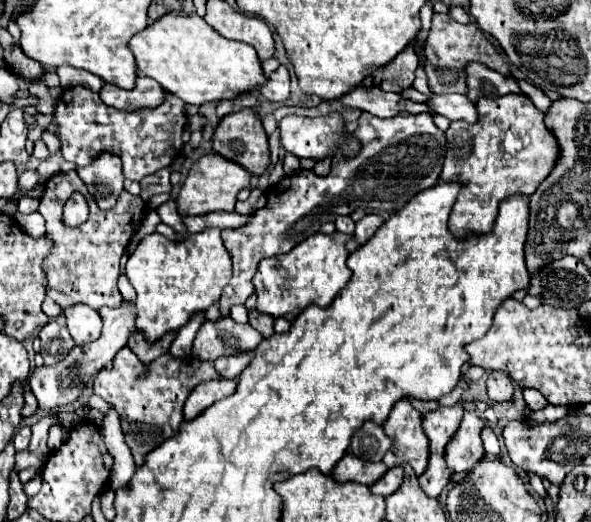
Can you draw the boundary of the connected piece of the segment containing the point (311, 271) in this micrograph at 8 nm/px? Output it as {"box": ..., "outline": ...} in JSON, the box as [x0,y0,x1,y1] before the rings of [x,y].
{"box":[253,231,351,319],"outline":[[[335,231],[333,235],[315,233],[303,239],[299,245],[295,245],[295,249],[291,249],[289,253],[281,257],[263,259],[253,277],[253,285],[257,293],[257,309],[269,313],[271,317],[295,319],[299,311],[303,311],[309,303],[327,307],[351,277],[351,271],[345,263],[349,257],[345,243],[349,239],[351,237],[339,231]]]}

